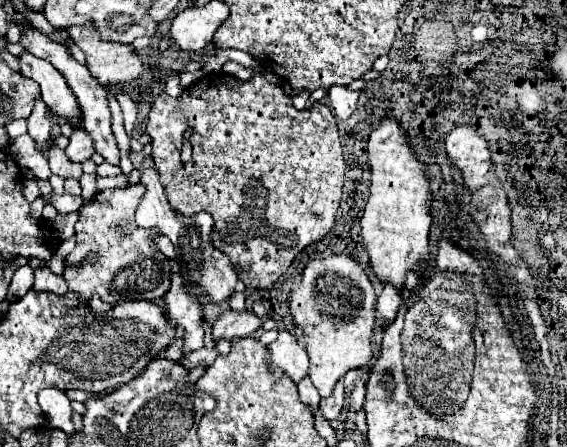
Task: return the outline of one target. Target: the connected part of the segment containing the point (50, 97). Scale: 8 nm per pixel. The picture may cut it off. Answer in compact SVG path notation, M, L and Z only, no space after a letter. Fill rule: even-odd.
M24 51L24 55L18 61L20 61L22 75L40 85L42 99L48 105L48 109L66 121L72 121L72 123L78 121L78 113L80 113L78 101L70 91L64 75L54 65L34 57L28 51Z

